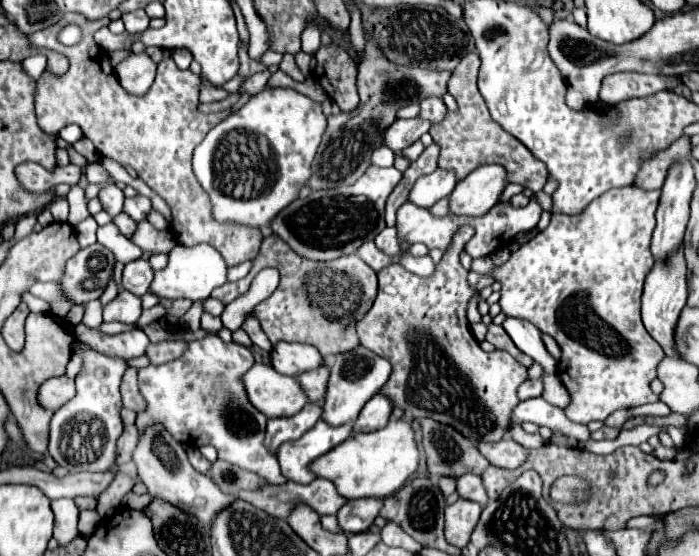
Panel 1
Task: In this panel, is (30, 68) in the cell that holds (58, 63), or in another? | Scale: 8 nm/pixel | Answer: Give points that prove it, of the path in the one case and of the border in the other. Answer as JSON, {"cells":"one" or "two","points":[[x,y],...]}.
{"cells":"two","points":[[40,53],[43,53],[46,56],[46,71]]}

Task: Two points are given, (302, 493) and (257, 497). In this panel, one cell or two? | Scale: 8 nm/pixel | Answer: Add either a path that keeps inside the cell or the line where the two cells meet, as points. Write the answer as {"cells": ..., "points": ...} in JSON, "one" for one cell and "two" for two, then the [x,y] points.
{"cells":"one","points":[[279,489]]}

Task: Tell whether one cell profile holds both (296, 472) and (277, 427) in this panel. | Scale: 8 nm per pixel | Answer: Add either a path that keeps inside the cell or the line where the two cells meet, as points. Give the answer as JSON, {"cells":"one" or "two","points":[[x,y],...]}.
{"cells":"two","points":[[275,455],[281,444],[299,440],[305,432],[314,428],[315,424],[318,424],[318,421],[321,419]]}

